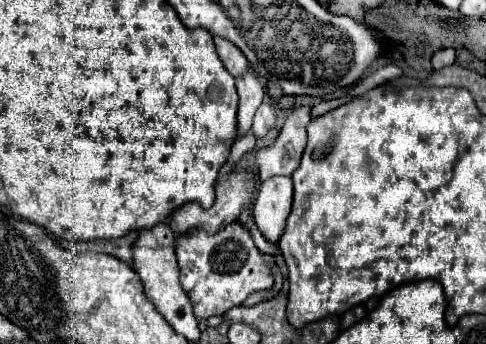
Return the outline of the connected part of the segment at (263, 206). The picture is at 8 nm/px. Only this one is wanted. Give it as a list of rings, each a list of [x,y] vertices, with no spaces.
[[[270,177],[262,181],[252,209],[252,217],[266,241],[270,243],[280,241],[290,209],[292,209],[292,179]]]

